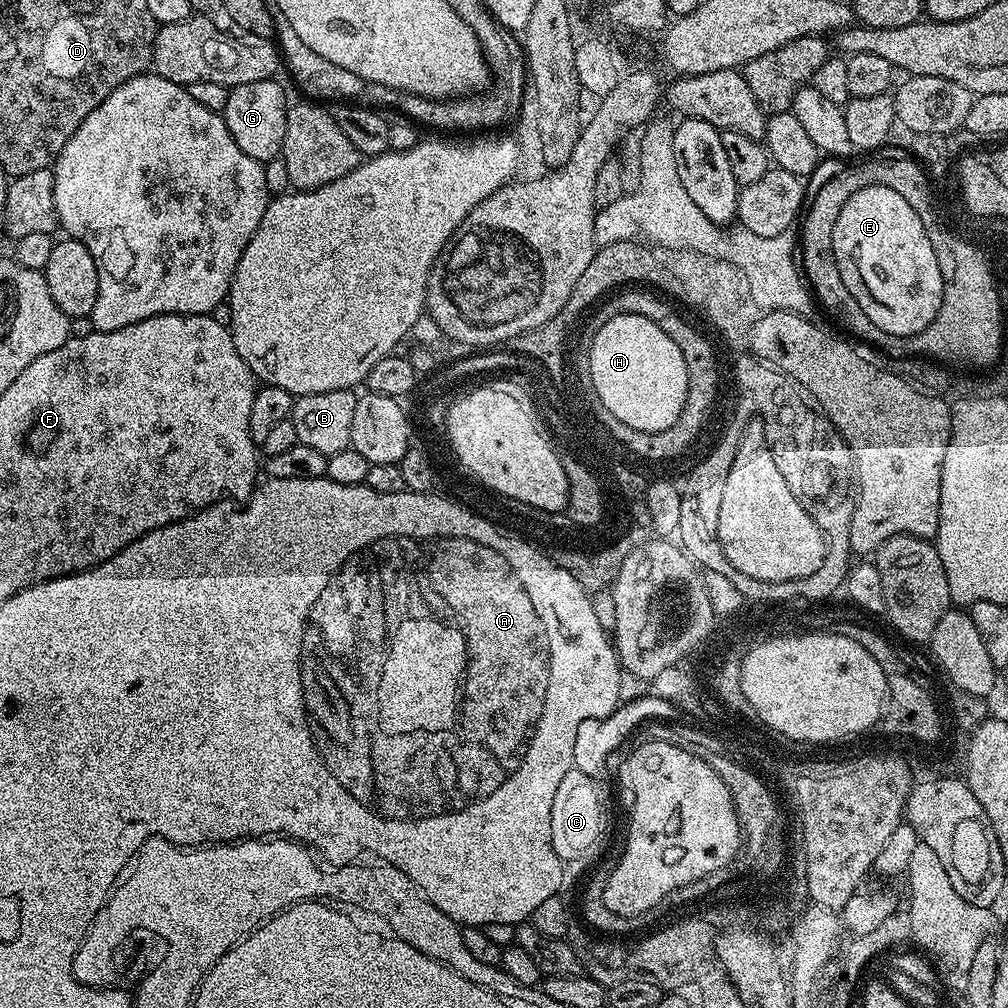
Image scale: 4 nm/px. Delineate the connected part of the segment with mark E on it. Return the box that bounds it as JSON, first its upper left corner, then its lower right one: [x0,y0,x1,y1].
[834,186,946,336]

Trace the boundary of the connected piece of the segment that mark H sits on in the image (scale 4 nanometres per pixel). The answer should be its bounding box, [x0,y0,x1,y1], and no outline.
[590,316,688,433]

